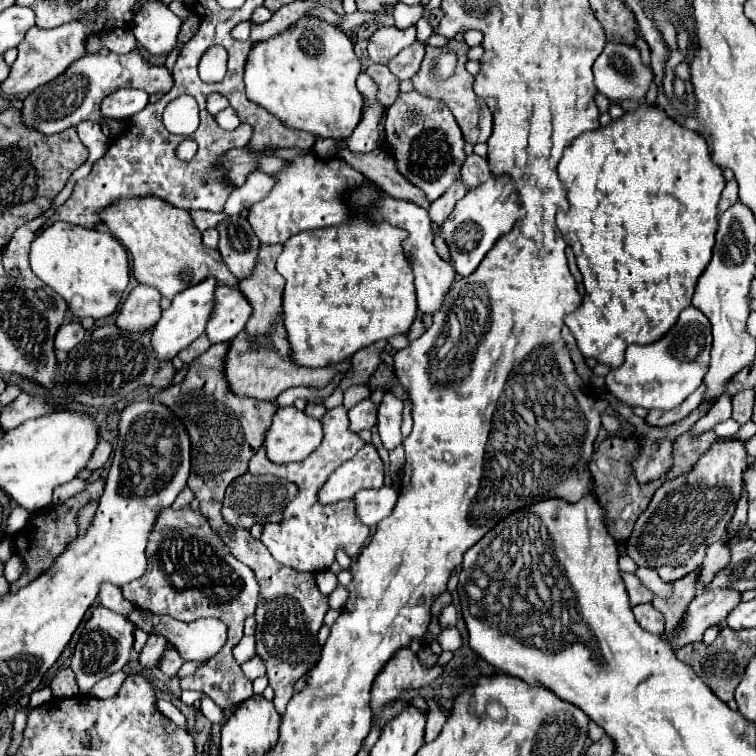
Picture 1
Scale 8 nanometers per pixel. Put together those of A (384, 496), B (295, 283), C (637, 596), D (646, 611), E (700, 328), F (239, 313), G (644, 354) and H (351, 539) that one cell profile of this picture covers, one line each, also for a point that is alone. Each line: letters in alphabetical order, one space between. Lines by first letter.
A
B
C
D
E G
F
H

